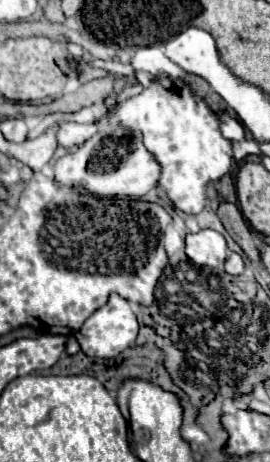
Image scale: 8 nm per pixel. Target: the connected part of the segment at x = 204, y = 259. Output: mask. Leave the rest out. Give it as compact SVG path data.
M214 229L186 235L186 255L200 267L222 267L226 261L226 239Z

